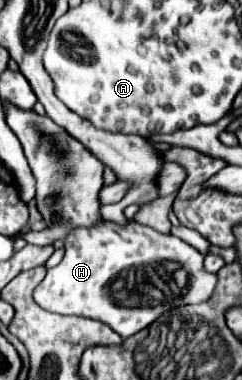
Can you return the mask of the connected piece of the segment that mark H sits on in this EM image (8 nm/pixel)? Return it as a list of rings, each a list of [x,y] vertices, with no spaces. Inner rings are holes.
[[[104,222],[94,228],[78,228],[64,242],[66,254],[62,262],[48,270],[46,278],[34,292],[34,300],[48,312],[100,320],[108,324],[114,332],[118,332],[122,338],[140,332],[172,308],[206,302],[216,288],[216,274],[204,270],[204,256],[196,248],[172,234],[160,234],[148,226],[140,226],[138,222],[130,222],[128,226]],[[178,268],[184,268],[184,280],[182,276],[180,280],[176,278]]]

